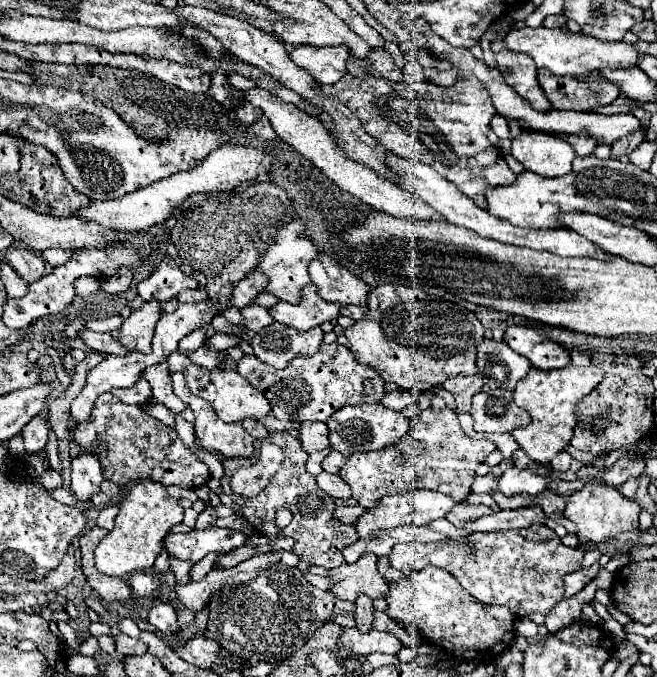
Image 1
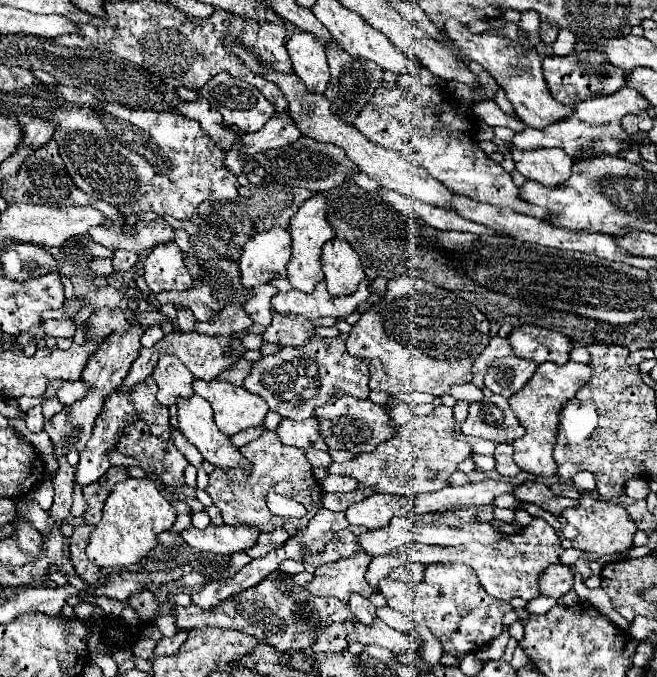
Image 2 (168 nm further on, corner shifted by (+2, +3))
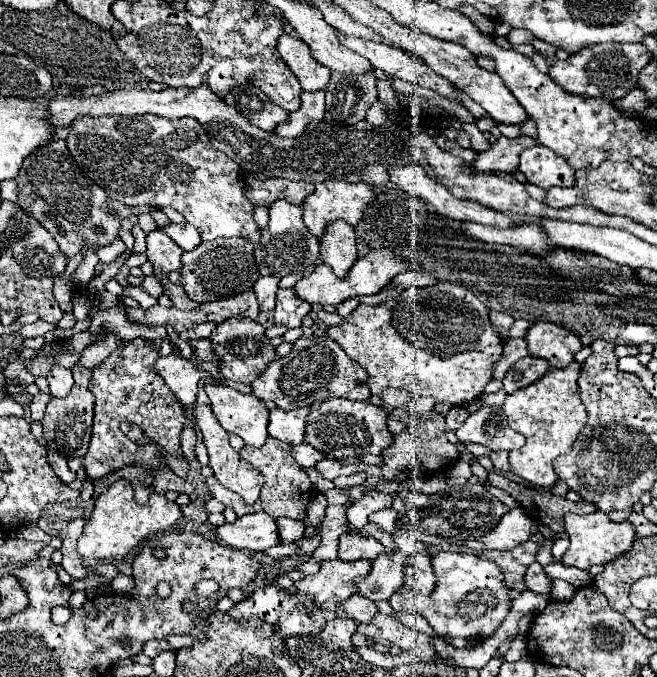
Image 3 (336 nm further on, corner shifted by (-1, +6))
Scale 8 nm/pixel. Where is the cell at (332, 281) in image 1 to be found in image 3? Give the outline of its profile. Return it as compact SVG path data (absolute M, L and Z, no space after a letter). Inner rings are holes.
M336 220L326 226L326 234L320 240L320 256L338 278L344 278L358 260L354 228L346 220Z

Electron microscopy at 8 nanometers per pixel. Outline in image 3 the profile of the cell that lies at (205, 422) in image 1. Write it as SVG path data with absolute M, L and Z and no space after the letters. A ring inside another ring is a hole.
M198 406L194 414L196 414L198 426L200 426L202 434L204 434L204 444L206 444L206 448L208 448L210 468L212 468L214 476L220 480L222 486L226 486L228 490L240 494L246 504L256 504L256 500L258 500L258 496L260 496L260 488L262 488L262 484L264 484L264 476L262 476L256 468L252 468L250 464L246 464L246 460L230 446L228 434L226 434L226 430L220 426L220 422L216 420L216 416L212 414L210 406Z

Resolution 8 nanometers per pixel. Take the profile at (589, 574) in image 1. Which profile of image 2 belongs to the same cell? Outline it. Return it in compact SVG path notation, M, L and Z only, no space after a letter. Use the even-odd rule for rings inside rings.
M555 563L551 565L543 575L541 575L541 593L543 595L549 595L549 597L563 597L565 593L569 593L573 589L573 583L575 583L575 575L573 575L573 569L563 565L563 563Z

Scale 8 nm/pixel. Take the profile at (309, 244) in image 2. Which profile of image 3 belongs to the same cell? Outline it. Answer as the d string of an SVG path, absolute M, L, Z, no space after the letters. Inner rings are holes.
M326 180L326 182L318 182L316 190L304 200L304 224L310 228L312 234L316 234L318 238L322 238L324 228L334 222L334 220L346 220L350 224L356 224L364 210L368 208L368 204L376 198L374 186L366 184L366 182L342 182L342 180Z

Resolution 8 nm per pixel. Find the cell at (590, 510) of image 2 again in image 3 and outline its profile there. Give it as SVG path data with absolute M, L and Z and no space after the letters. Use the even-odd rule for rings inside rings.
M594 512L594 514L586 514L586 516L576 516L576 514L566 514L566 522L564 522L564 532L568 534L570 540L570 548L566 550L566 554L562 556L562 564L564 566L574 566L574 568L588 568L594 564L606 564L610 560L616 560L618 556L626 554L632 548L634 542L634 526L630 522L612 522L606 514L602 512Z

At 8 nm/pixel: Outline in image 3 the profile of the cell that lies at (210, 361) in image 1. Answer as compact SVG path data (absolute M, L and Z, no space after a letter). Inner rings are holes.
M234 316L226 322L222 322L214 332L212 332L212 342L214 342L214 352L222 358L222 366L220 366L220 374L228 380L234 382L244 382L244 384L252 384L260 372L264 372L274 360L278 360L280 356L276 354L276 346L272 344L270 338L266 338L266 328L260 322L254 322L250 318L242 318L242 316Z

